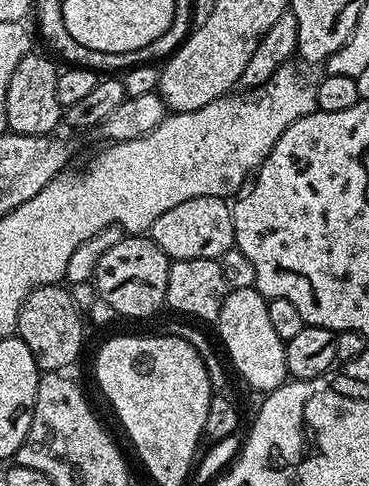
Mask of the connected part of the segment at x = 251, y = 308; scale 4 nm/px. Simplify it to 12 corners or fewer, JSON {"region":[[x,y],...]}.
{"region":[[256,287],[230,288],[215,322],[251,388],[287,380],[285,342]]}

